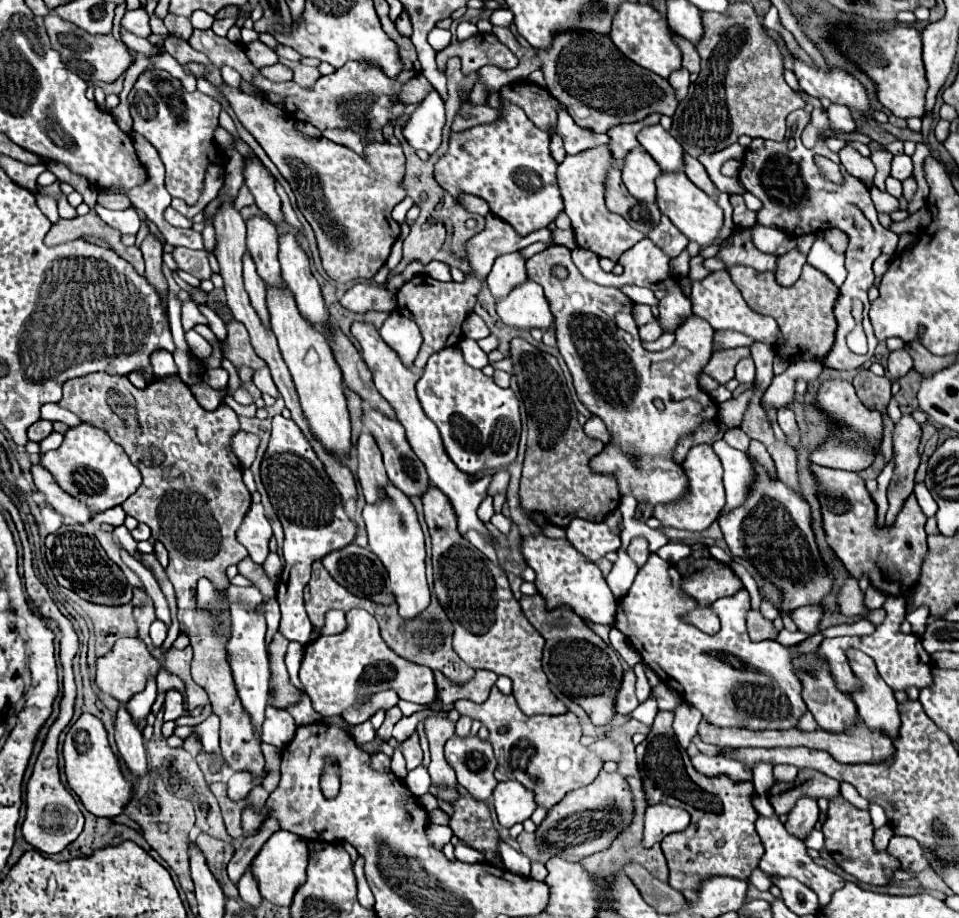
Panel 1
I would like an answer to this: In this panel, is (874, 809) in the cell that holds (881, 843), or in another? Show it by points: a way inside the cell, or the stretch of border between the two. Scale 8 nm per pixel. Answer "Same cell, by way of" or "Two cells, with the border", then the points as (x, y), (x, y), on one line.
Two cells, with the border (875, 830), (880, 829), (882, 825), (888, 824)

